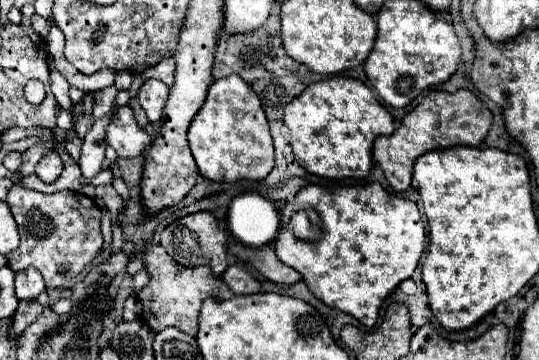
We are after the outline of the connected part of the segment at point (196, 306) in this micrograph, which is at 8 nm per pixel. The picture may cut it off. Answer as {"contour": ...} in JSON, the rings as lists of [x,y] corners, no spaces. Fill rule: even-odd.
{"contour":[[[147,244],[143,260],[145,260],[145,268],[151,274],[151,280],[147,286],[137,290],[135,296],[141,302],[141,320],[153,332],[161,332],[167,326],[175,326],[191,336],[197,336],[197,332],[199,332],[197,316],[199,316],[201,304],[207,298],[231,298],[233,296],[231,288],[227,288],[227,284],[221,278],[213,276],[211,268],[207,268],[207,266],[183,268],[175,260],[171,260],[171,256],[167,256],[167,252],[161,244],[159,246]]]}

